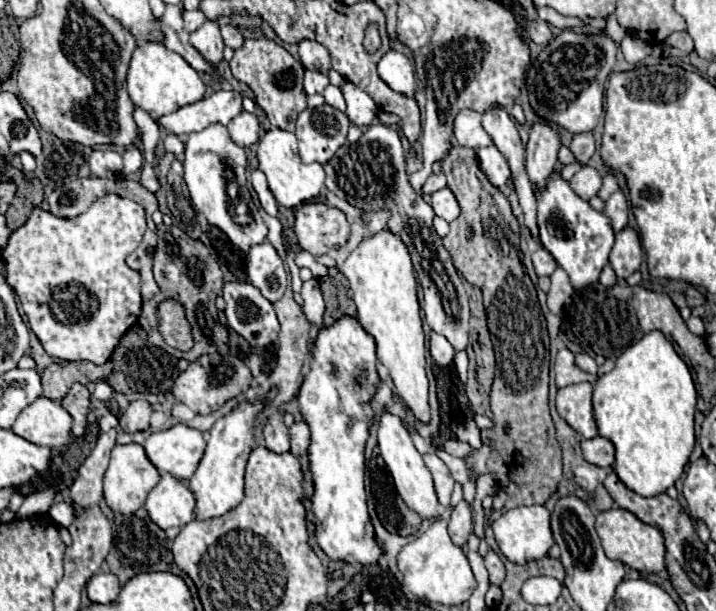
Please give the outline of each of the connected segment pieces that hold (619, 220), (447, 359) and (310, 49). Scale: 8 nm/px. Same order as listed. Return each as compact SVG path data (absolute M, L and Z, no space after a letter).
M616 191L604 203L604 215L612 221L614 231L622 231L628 225L628 203L626 203L622 191Z
M432 333L430 335L430 355L432 355L432 361L440 367L448 367L454 359L454 349L450 347L448 339L442 339L442 335L438 333Z
M308 39L300 41L298 43L298 55L300 55L302 65L310 71L328 73L330 67L332 67L326 47L322 47L318 41L308 41Z

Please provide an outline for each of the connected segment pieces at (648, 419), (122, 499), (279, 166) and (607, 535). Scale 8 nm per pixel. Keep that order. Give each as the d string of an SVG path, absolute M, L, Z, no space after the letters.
M660 331L644 335L616 359L614 369L596 381L592 405L598 433L610 439L616 447L616 461L612 469L628 489L642 497L656 497L680 479L694 449L696 387L686 363L678 357L674 345Z
M138 443L116 445L112 449L110 465L108 465L106 473L104 473L104 497L106 497L108 507L112 511L116 511L116 513L132 515L134 511L138 511L144 505L148 493L154 489L158 479L160 479L160 473L152 465L152 461L146 457L142 445L138 445Z
M268 129L256 143L256 157L258 157L258 169L266 175L268 187L274 195L274 199L284 207L300 207L306 201L316 199L324 189L324 169L320 163L304 165L298 159L298 141L296 135L282 129Z
M612 507L612 509L600 511L596 515L596 531L598 531L600 541L602 541L602 547L604 547L604 551L606 551L606 555L610 559L616 559L616 561L628 565L634 571L658 573L658 571L662 571L666 567L664 565L666 547L664 547L662 533L656 527L642 523L630 511L620 509L620 507Z

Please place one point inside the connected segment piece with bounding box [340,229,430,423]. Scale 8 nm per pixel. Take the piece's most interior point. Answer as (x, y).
(382, 283)

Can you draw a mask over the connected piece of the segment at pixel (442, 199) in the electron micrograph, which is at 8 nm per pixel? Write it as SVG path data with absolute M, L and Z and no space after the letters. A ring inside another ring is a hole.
M444 187L432 195L432 209L438 217L446 219L448 223L460 215L460 205L448 187Z

